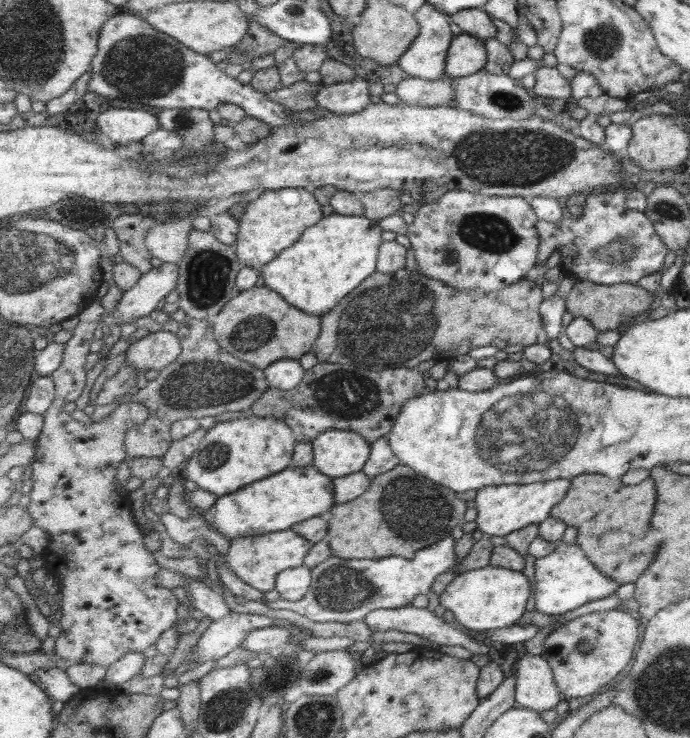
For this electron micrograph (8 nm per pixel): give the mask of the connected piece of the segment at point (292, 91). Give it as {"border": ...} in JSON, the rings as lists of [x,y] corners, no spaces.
{"border":[[[298,81],[288,87],[269,92],[271,100],[286,106],[290,111],[316,111],[320,107],[318,104],[318,93],[324,83],[313,84],[308,81]]]}

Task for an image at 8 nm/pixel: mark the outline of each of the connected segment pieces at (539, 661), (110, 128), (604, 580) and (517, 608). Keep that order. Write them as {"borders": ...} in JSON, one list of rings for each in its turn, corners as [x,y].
{"borders":[[[[524,654],[514,669],[517,671],[517,701],[522,706],[538,713],[563,708],[564,697],[554,669],[542,654]]],[[[130,108],[104,110],[99,122],[104,134],[113,142],[122,145],[142,143],[148,136],[162,128],[162,121],[158,115]]],[[[561,542],[548,556],[536,561],[537,611],[548,615],[564,615],[593,600],[608,598],[620,588],[618,582],[606,577],[578,545]]],[[[487,566],[459,574],[442,594],[441,605],[452,611],[464,627],[473,631],[489,631],[511,627],[528,612],[532,598],[532,582],[523,571]]]]}

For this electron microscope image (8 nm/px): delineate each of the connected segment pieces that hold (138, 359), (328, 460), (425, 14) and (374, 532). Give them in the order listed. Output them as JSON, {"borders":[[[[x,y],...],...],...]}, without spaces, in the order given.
{"borders":[[[[163,329],[132,343],[126,353],[127,362],[141,370],[161,372],[183,355],[183,341],[178,333]]],[[[332,429],[314,440],[314,464],[337,479],[364,471],[371,459],[372,442],[359,432]]],[[[429,2],[416,15],[419,17],[421,24],[420,36],[416,38],[415,44],[410,47],[410,50],[404,54],[398,63],[408,72],[410,77],[440,80],[447,75],[447,58],[456,37],[452,32],[452,24],[450,24],[453,17],[450,17],[447,12],[442,12]]],[[[404,465],[385,472],[373,479],[372,486],[356,500],[336,504],[331,510],[333,517],[329,520],[329,530],[333,534],[329,542],[336,556],[345,559],[379,559],[388,556],[406,556],[415,560],[420,550],[444,540],[454,532],[458,524],[463,524],[468,501],[458,498],[458,492],[423,477],[415,468]]]]}

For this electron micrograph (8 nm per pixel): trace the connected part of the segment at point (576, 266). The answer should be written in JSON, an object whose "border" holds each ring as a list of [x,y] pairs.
{"border":[[[622,187],[616,188],[616,190],[598,190],[592,191],[587,194],[586,197],[586,205],[582,213],[579,216],[570,215],[567,218],[563,218],[558,222],[548,222],[545,220],[541,220],[539,222],[539,230],[540,237],[542,237],[542,248],[540,248],[539,259],[537,262],[537,266],[540,268],[544,268],[547,260],[550,260],[550,256],[556,252],[556,250],[561,251],[561,260],[562,260],[562,268],[564,270],[564,274],[567,276],[571,276],[576,280],[589,280],[590,282],[595,282],[596,284],[604,284],[604,285],[613,285],[620,283],[632,283],[637,284],[640,278],[644,278],[644,276],[648,276],[648,274],[654,274],[654,272],[658,272],[662,270],[662,266],[665,263],[666,255],[668,254],[669,249],[662,243],[660,237],[655,232],[655,228],[653,227],[652,221],[643,213],[638,212],[637,210],[630,210],[626,206],[626,197],[627,193]]]}

